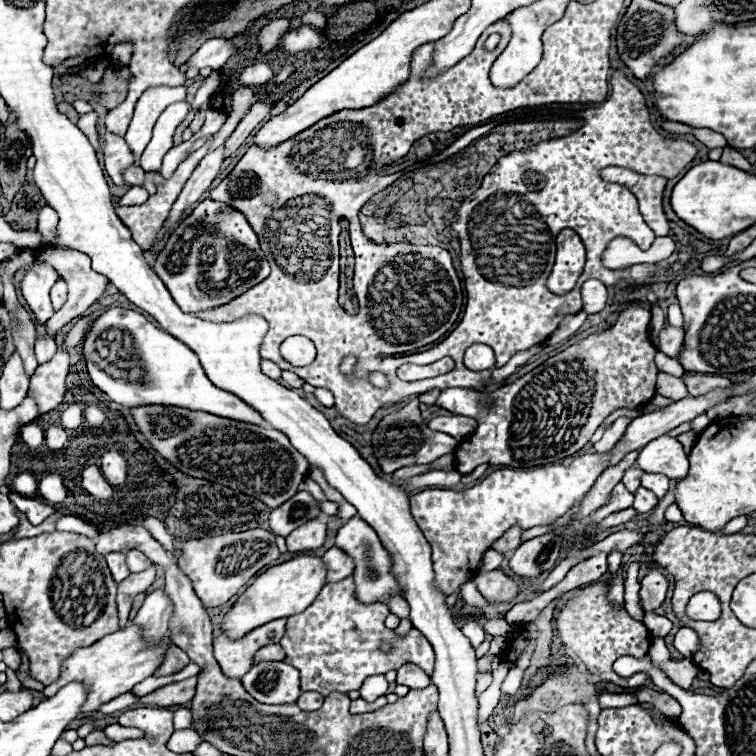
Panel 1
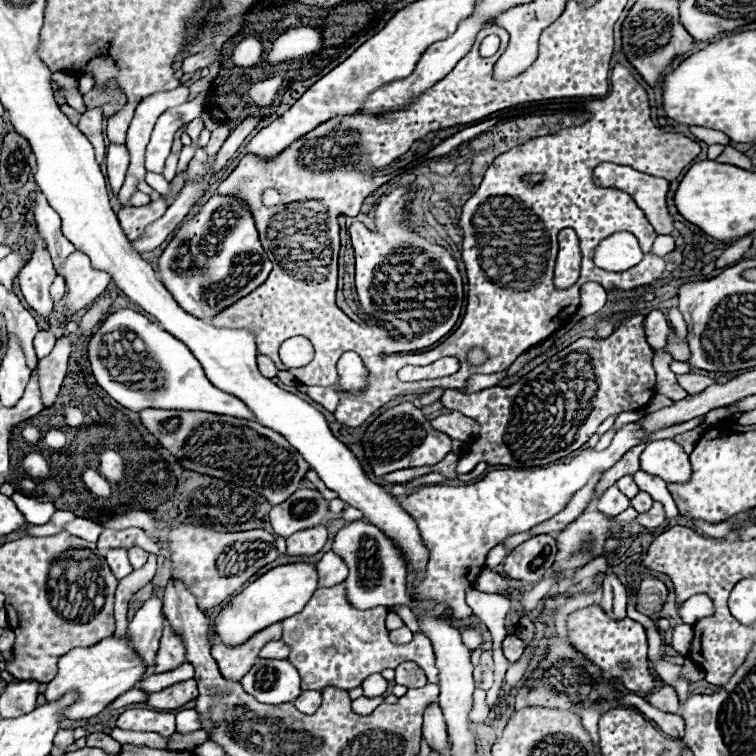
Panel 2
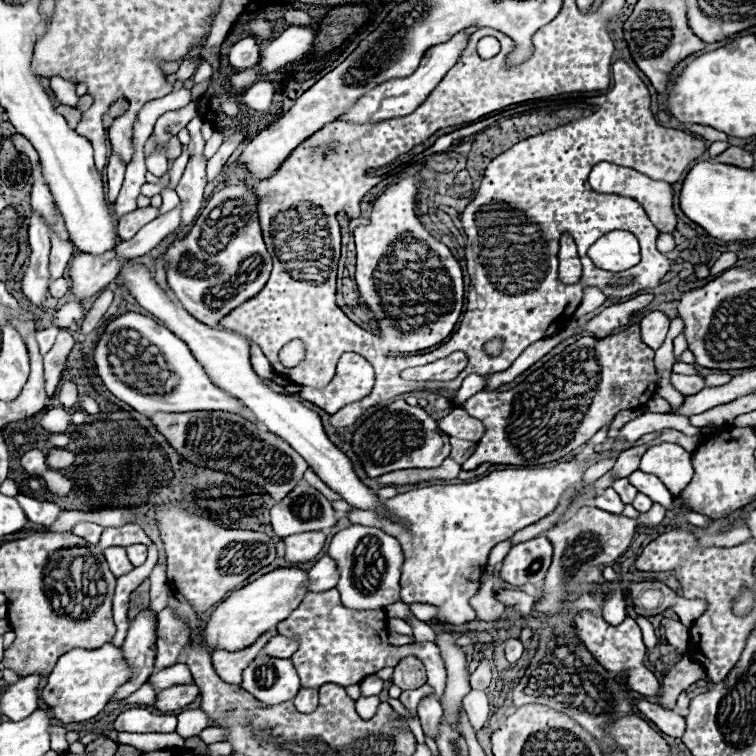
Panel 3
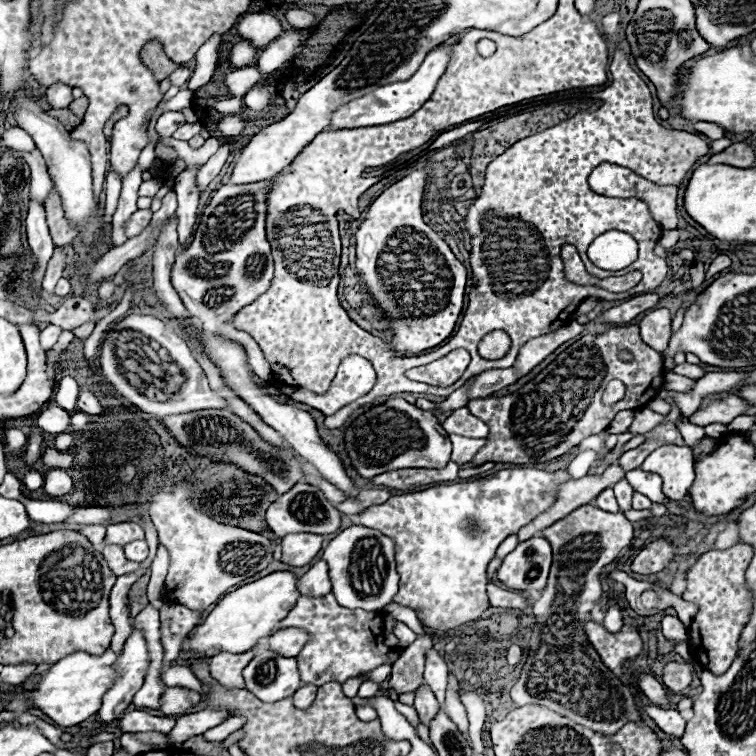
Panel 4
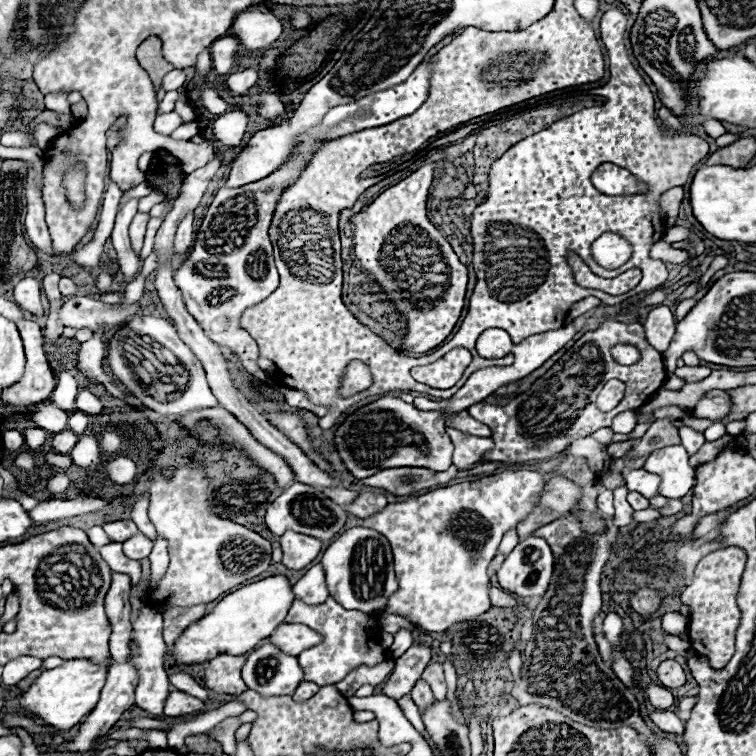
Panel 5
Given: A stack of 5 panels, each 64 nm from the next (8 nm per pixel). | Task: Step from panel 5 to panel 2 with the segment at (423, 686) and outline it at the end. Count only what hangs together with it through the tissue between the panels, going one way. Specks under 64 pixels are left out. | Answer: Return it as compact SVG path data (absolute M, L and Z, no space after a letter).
M428 704L424 710L424 738L430 748L436 748L438 752L446 750L448 744L448 732L446 732L446 722L442 718L442 710L438 704Z

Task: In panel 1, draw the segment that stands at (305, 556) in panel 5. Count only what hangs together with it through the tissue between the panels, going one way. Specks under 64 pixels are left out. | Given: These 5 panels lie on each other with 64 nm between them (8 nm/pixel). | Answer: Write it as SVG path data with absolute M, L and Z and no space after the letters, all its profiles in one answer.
M324 518L310 520L308 524L296 528L288 538L288 552L308 552L308 550L318 550L324 544L326 538L326 522Z

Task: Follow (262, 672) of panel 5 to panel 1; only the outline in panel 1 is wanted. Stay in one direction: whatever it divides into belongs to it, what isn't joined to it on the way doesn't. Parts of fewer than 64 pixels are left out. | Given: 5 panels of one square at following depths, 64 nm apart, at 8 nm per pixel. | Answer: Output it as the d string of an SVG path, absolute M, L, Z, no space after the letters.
M286 662L254 664L242 684L262 704L294 704L300 696L300 674Z

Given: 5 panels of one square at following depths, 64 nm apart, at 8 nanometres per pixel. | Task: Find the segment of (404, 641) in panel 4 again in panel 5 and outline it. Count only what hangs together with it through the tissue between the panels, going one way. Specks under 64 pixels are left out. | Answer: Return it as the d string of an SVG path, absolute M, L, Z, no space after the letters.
M402 630L402 632L398 632L396 636L394 636L396 640L394 640L394 644L390 646L390 658L392 660L396 660L396 658L400 658L410 646L412 646L412 642L414 642L414 636L412 636L412 632L408 632L408 630Z

